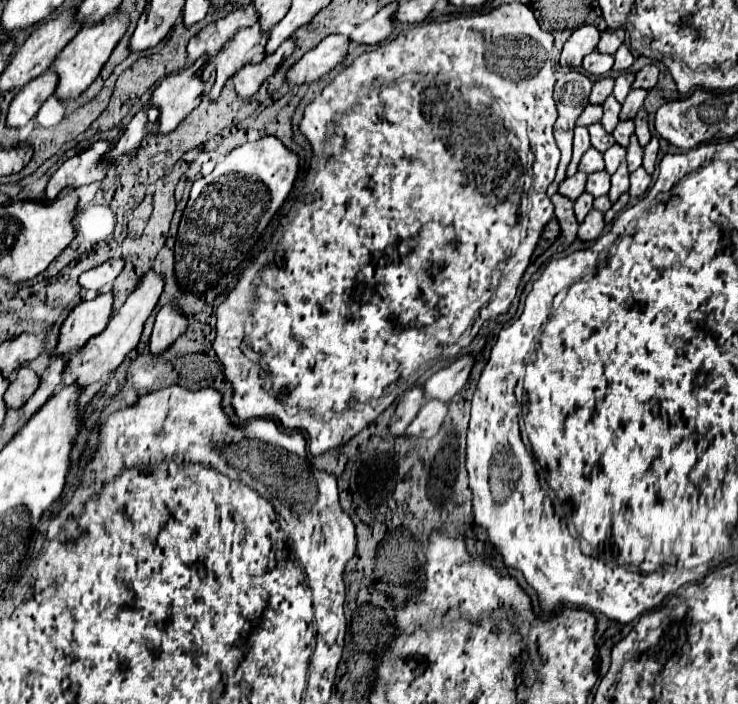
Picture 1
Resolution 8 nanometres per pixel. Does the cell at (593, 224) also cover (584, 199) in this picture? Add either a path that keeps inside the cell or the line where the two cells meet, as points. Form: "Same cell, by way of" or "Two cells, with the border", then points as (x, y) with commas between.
Two cells, with the border (580, 225), (583, 223), (585, 216), (587, 216), (587, 214), (593, 209)

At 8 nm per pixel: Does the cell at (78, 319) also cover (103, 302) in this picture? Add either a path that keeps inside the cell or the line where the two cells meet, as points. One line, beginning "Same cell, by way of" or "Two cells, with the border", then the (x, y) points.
Same cell, by way of (90, 309)

